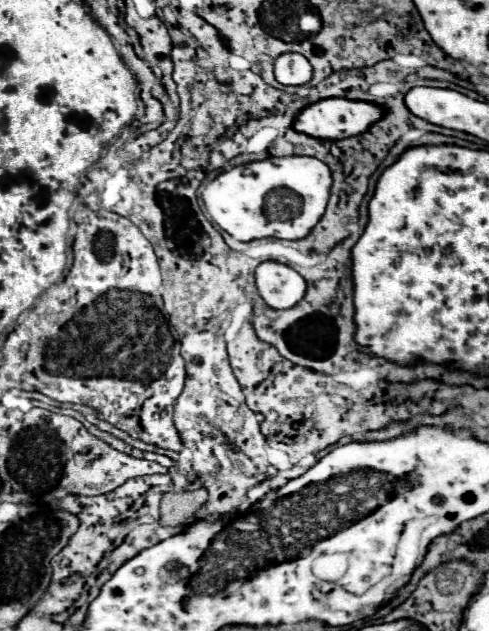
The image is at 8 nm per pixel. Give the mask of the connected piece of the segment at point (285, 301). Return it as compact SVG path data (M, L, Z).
M264 261L256 267L254 277L258 293L274 309L290 309L304 297L304 281L284 263Z

